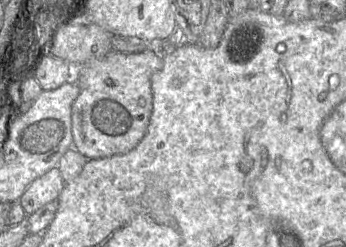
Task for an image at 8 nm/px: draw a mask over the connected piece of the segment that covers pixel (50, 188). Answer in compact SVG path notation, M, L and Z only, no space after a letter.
M53 168L36 178L19 199L27 215L33 214L45 204L57 200L65 186L59 168Z

